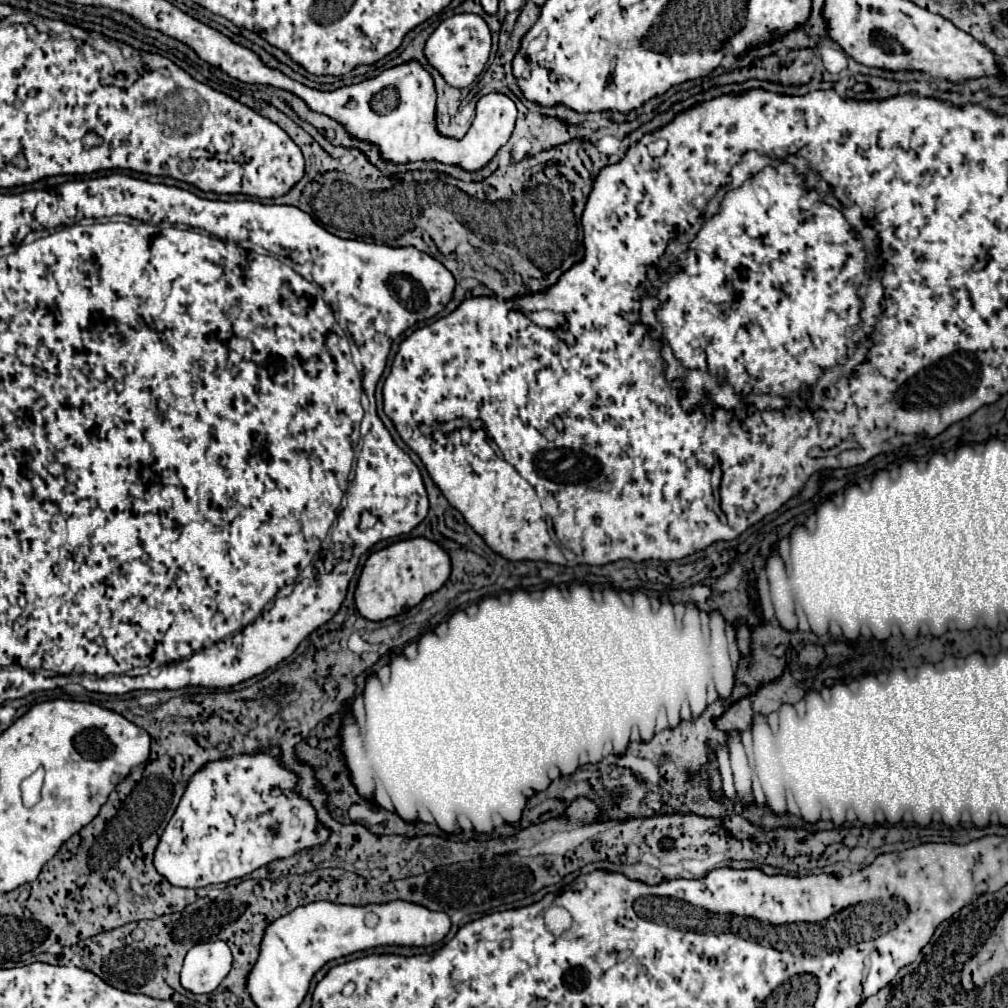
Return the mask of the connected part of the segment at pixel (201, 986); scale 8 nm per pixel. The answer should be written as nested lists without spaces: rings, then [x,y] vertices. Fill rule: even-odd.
[[[224,941],[198,943],[186,955],[182,987],[192,993],[212,993],[230,971],[230,949]]]

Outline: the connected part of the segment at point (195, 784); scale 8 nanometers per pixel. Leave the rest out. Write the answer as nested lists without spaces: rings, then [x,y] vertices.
[[[270,747],[266,753],[208,763],[188,783],[174,817],[160,837],[154,853],[156,871],[176,887],[196,889],[244,877],[274,859],[284,859],[302,849],[324,843],[330,831],[316,823],[314,807],[294,791],[296,783],[296,775],[280,765],[278,747]]]

